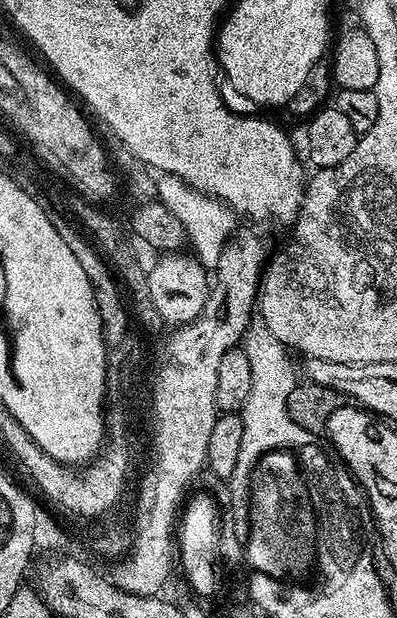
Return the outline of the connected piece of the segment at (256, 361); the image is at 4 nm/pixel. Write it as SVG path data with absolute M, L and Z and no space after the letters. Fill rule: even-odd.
M255 321L245 332L243 346L247 358L251 360L251 393L247 397L245 406L239 414L243 421L243 441L239 443L239 461L235 461L235 469L227 480L227 499L233 509L233 523L235 535L238 540L245 531L245 505L239 499L239 485L247 483L247 473L255 461L255 457L271 457L273 449L289 447L311 447L323 445L318 436L312 435L303 425L295 425L287 413L287 397L296 389L299 375L293 372L293 363L289 360L290 352L284 343L278 341L275 333L267 329L265 323ZM289 354L289 355L288 355Z

